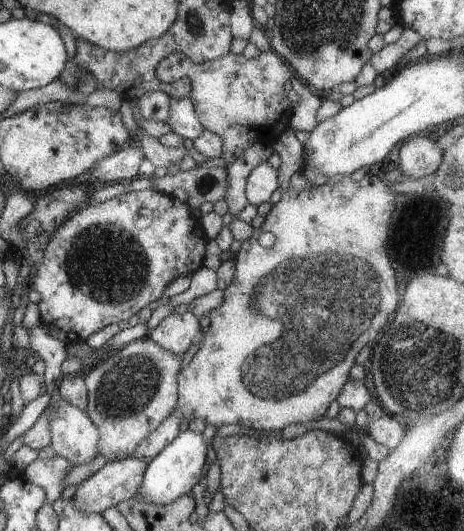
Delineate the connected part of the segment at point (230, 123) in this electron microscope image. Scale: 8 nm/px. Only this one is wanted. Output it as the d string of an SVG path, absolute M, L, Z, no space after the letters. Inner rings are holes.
M273 50L263 51L255 58L248 59L231 52L224 57L197 64L184 54L171 53L161 60L155 71L157 80L189 77L195 112L205 131L219 135L224 140L224 153L227 170L252 144L262 142L264 136L277 136L277 123L283 116L292 114L292 104L283 89L285 82L294 76L292 68Z

